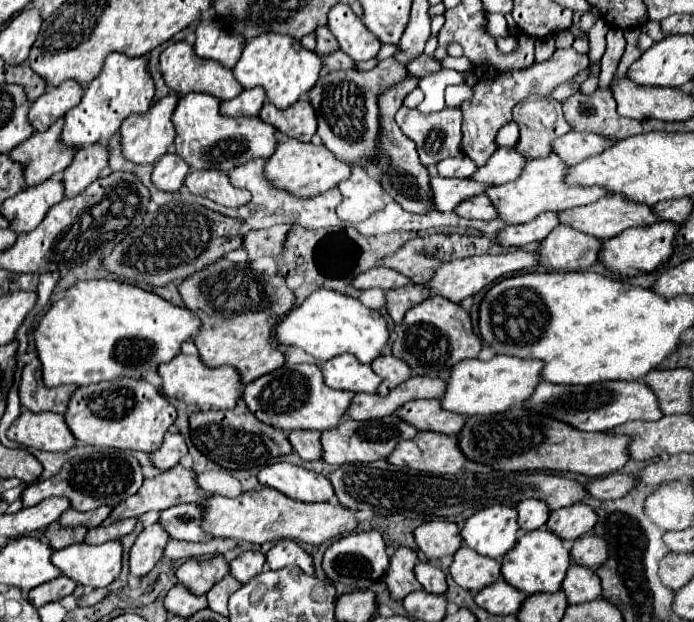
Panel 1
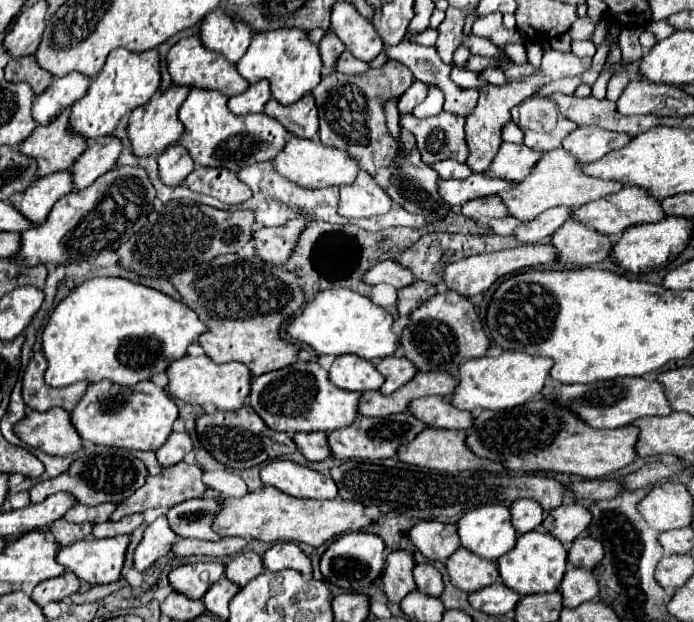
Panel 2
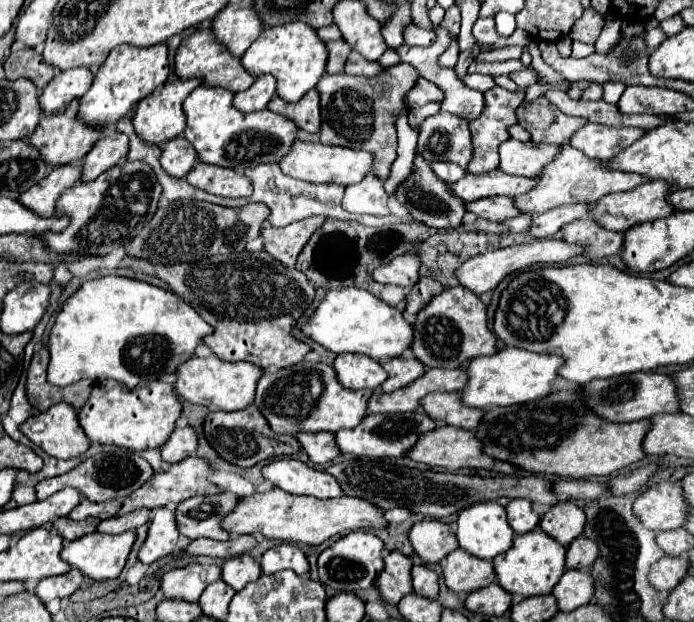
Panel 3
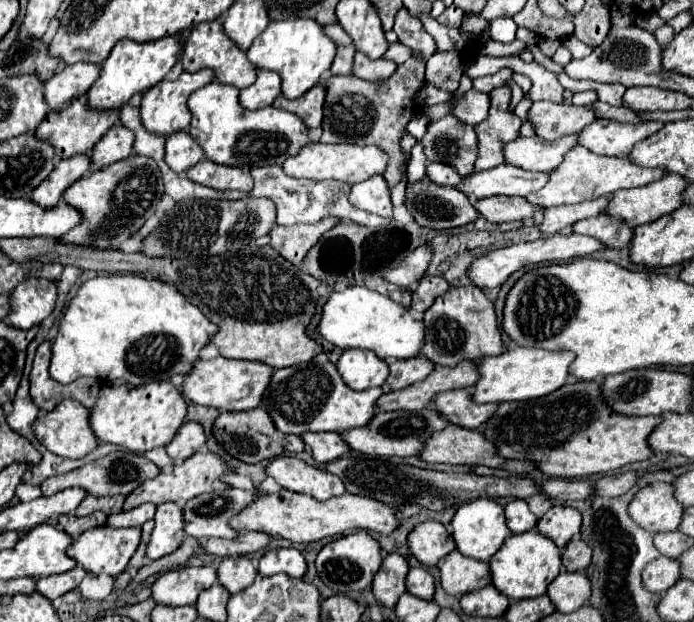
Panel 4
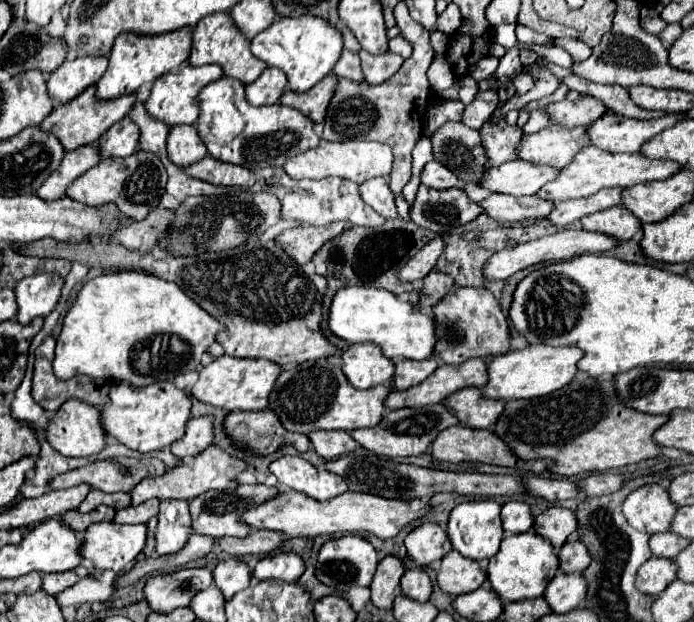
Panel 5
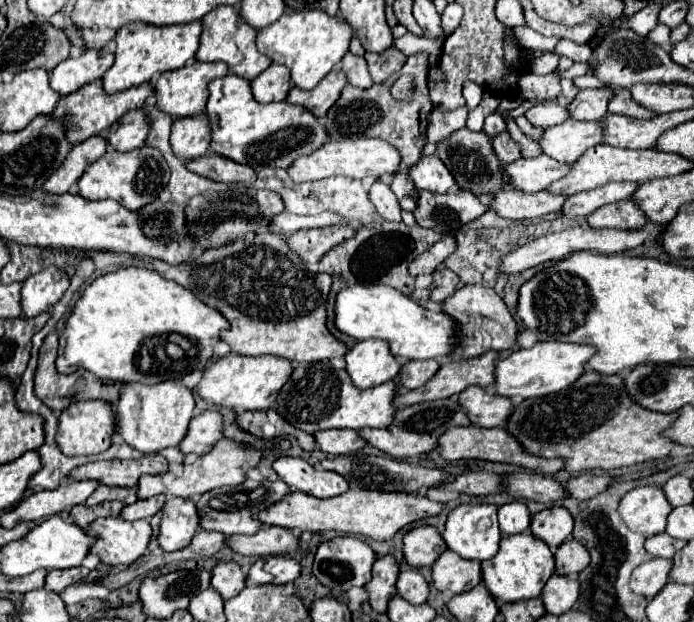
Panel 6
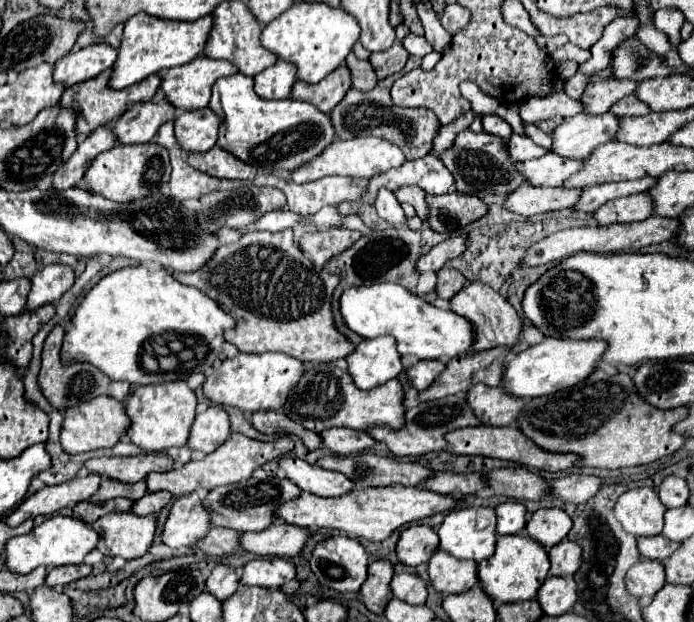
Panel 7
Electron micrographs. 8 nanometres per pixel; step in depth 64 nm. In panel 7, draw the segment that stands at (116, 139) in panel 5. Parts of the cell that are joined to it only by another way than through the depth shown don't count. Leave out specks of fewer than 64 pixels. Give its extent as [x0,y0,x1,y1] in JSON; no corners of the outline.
[114,98,174,144]

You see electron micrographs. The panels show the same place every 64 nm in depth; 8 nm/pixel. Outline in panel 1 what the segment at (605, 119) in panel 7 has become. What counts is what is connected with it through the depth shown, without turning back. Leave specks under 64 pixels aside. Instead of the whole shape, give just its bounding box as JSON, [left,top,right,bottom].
[472,148,530,184]

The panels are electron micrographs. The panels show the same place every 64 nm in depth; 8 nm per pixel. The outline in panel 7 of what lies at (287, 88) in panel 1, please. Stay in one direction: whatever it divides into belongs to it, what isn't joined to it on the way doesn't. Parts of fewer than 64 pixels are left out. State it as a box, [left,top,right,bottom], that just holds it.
[260,2,360,84]

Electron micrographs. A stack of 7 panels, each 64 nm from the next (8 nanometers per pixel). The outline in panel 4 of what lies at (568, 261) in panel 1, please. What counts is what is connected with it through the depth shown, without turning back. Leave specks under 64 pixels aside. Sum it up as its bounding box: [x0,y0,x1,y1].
[574,214,634,248]

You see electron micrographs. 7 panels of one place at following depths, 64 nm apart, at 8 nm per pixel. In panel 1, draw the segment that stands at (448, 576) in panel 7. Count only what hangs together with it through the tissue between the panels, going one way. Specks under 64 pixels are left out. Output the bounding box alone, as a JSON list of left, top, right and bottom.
[450,546,500,592]

